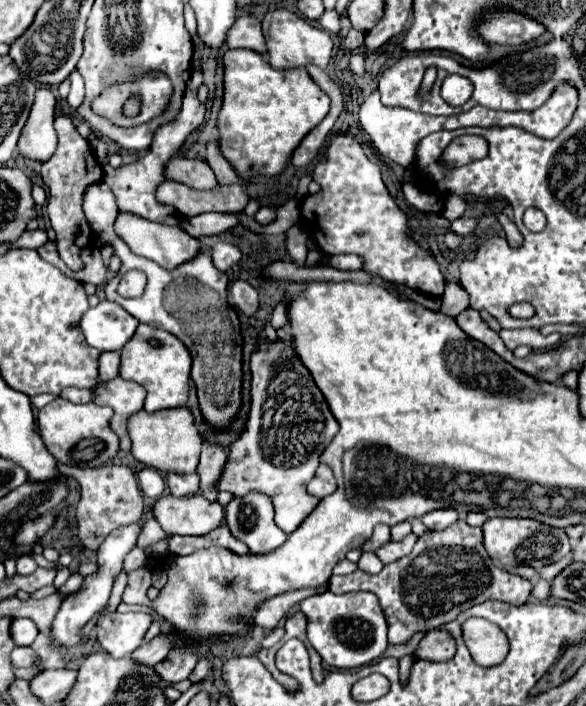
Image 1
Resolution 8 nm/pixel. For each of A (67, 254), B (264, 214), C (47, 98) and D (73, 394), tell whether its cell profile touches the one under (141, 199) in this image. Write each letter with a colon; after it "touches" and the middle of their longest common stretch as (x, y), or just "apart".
A: touches (103, 172)
B: apart
C: apart
D: apart

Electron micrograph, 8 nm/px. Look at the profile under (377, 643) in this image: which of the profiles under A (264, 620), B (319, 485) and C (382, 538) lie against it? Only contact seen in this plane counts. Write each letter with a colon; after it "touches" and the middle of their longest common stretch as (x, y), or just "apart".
A: touches (313, 595)
B: apart
C: apart

